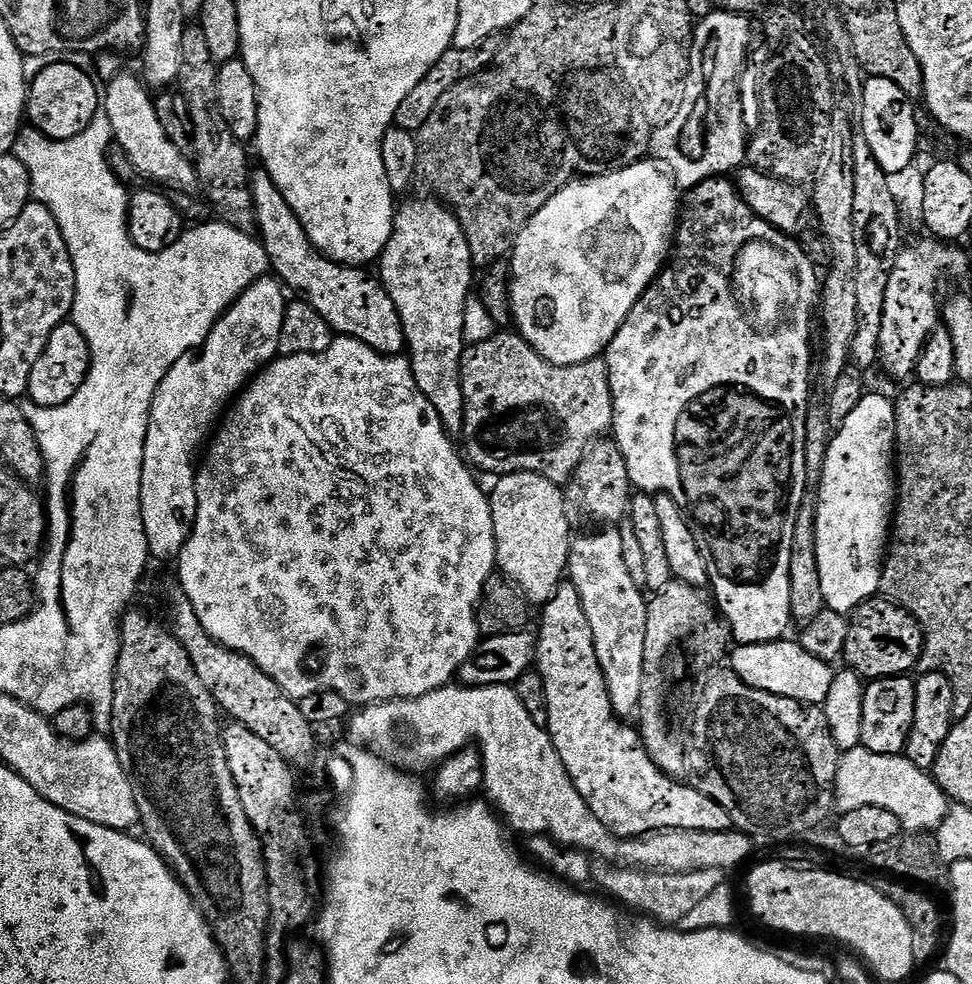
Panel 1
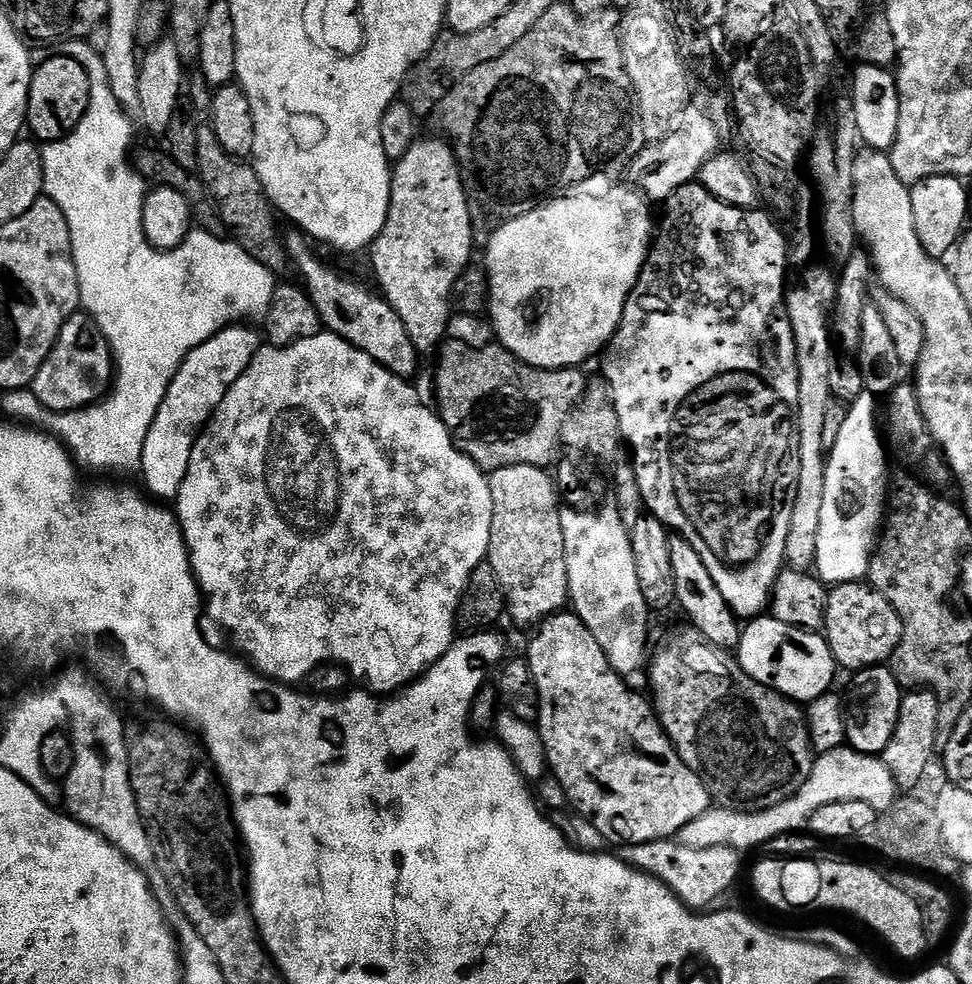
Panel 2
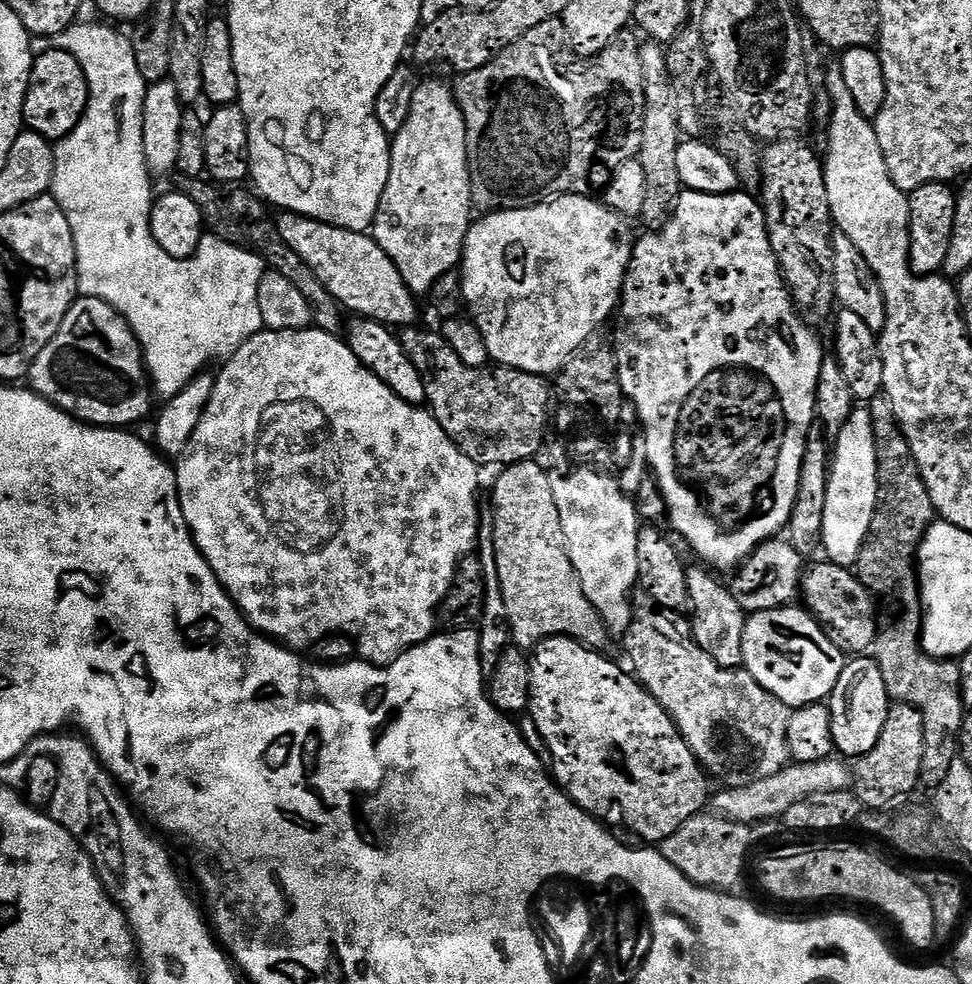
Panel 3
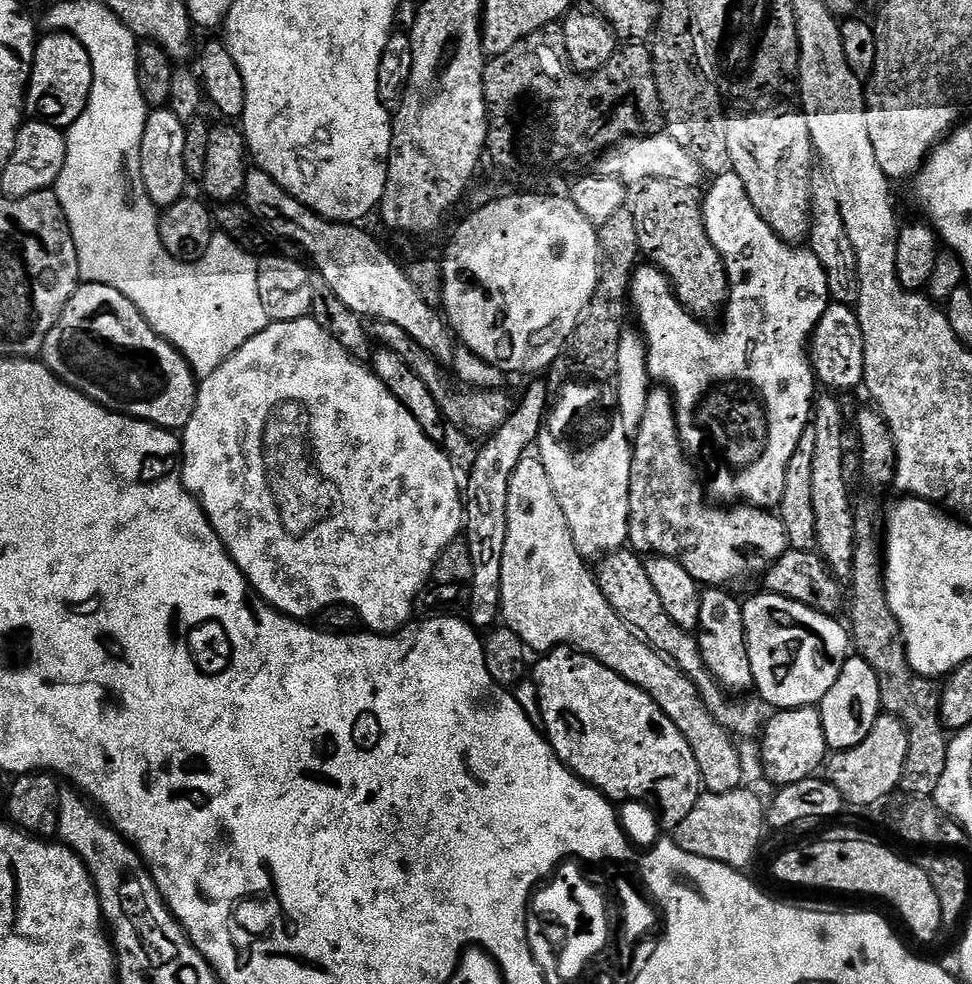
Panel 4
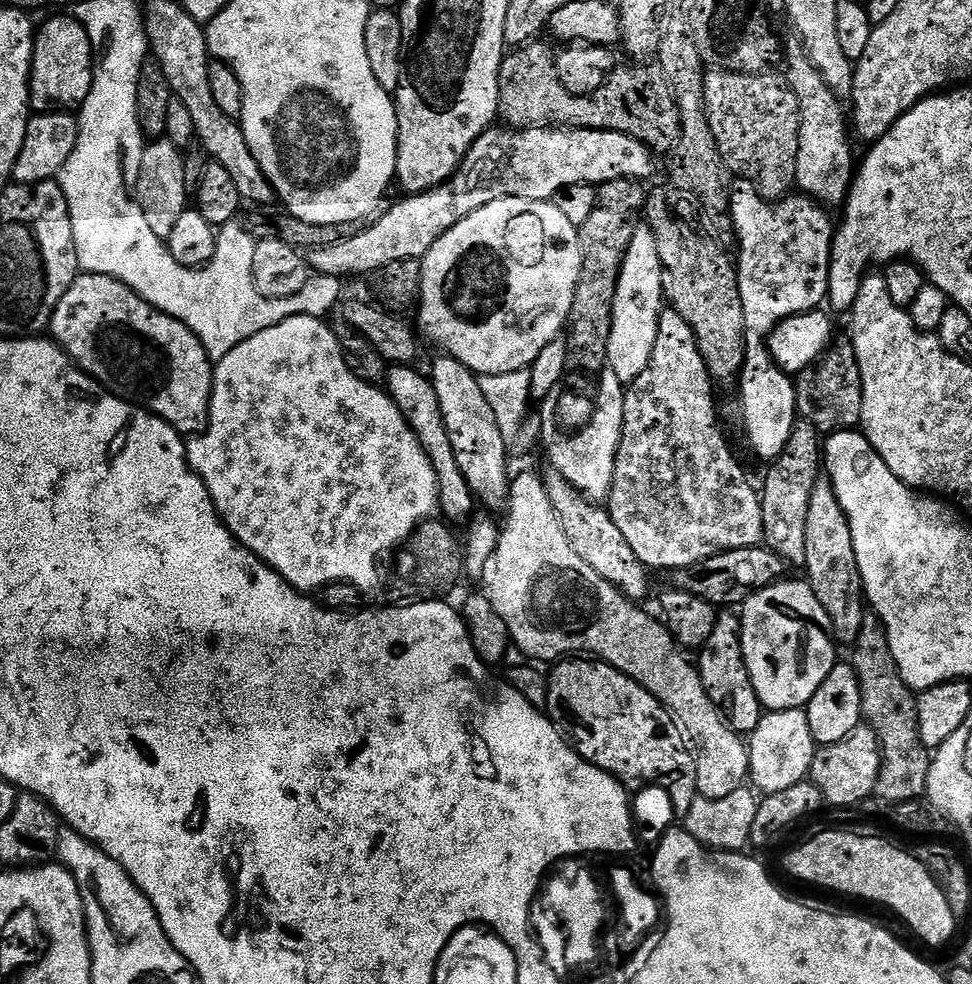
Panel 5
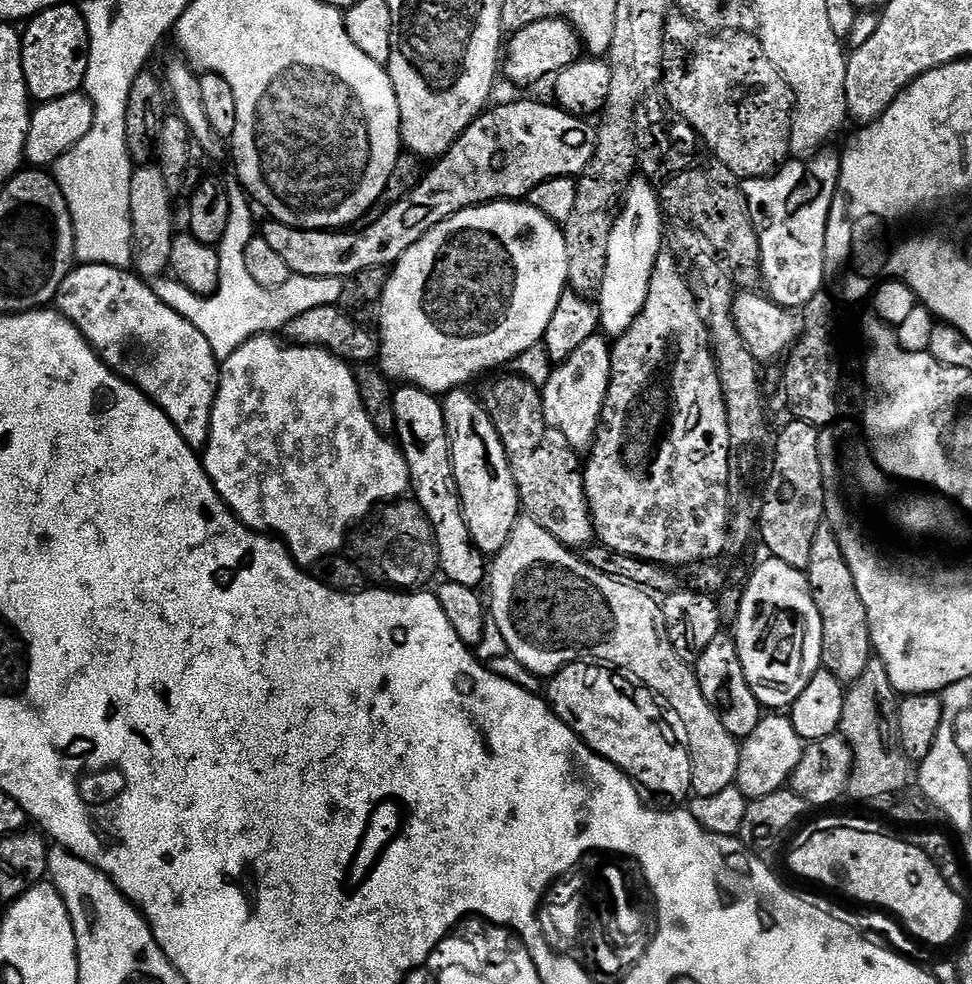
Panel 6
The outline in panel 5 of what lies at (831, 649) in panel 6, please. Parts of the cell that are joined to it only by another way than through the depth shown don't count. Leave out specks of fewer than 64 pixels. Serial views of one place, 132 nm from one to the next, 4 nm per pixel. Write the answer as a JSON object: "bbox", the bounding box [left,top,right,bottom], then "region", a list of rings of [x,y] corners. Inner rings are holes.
{"bbox":[802,478,866,645],"region":[[[826,478],[818,479],[814,494],[810,494],[810,510],[806,510],[805,548],[802,571],[808,575],[805,576],[806,583],[811,586],[812,593],[828,615],[831,635],[841,645],[855,645],[866,619],[866,604],[862,599],[848,519],[834,494],[832,483]]]}

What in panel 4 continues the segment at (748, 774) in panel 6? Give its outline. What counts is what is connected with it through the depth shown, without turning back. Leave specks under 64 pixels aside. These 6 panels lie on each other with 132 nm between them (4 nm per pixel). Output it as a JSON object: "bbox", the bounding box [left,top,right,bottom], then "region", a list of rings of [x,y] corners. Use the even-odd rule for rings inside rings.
{"bbox":[760,707,830,786],"region":[[[815,707],[786,708],[767,717],[762,729],[764,741],[760,744],[760,760],[764,763],[764,772],[772,786],[783,786],[811,780],[821,771],[830,749],[824,731],[822,718]]]}

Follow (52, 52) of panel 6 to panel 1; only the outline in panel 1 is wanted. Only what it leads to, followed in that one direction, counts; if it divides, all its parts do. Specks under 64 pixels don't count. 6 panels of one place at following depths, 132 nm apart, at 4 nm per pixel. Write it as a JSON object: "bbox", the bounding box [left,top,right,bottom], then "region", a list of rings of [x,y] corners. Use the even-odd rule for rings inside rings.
{"bbox":[26,64,102,140],"region":[[[48,64],[36,77],[31,77],[28,86],[26,120],[35,131],[41,132],[49,140],[69,140],[90,122],[102,108],[102,92],[96,84],[76,64]]]}

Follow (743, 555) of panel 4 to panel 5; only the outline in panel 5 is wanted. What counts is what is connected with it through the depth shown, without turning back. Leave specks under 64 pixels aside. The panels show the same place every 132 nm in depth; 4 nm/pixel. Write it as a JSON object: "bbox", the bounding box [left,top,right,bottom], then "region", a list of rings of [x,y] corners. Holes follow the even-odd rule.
{"bbox":[606,326,764,568],"region":[[[677,326],[669,332],[661,331],[653,346],[653,353],[650,354],[649,364],[631,384],[627,385],[624,393],[624,421],[622,422],[622,434],[620,445],[616,451],[614,462],[614,474],[612,475],[612,489],[606,501],[608,519],[614,522],[614,526],[622,532],[622,538],[629,543],[630,550],[634,550],[637,558],[643,562],[645,568],[689,568],[698,562],[702,562],[711,556],[717,556],[730,550],[742,550],[743,548],[755,548],[763,541],[764,527],[762,526],[762,506],[760,505],[759,491],[748,481],[746,473],[740,469],[738,461],[732,457],[720,428],[716,425],[716,404],[712,401],[712,387],[714,381],[708,374],[708,367],[702,358],[702,354],[696,348],[696,340],[691,332],[684,326]]]}

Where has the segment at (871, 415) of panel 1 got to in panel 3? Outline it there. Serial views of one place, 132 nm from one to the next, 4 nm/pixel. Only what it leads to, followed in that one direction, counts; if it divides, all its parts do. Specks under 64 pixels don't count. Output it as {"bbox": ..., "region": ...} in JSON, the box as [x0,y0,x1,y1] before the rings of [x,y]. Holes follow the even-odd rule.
{"bbox":[822,406,879,568],"region":[[[858,406],[850,414],[846,426],[842,426],[840,433],[835,436],[834,451],[830,456],[826,514],[822,522],[822,548],[833,564],[841,564],[843,568],[852,568],[855,565],[856,556],[868,537],[879,493],[874,426],[870,422],[867,407]]]}

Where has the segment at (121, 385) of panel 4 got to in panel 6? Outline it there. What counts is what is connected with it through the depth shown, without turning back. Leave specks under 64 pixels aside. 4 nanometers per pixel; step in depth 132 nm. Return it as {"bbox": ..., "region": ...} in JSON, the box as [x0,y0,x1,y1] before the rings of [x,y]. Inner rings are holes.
{"bbox":[54,264,221,450],"region":[[[80,264],[79,266],[73,267],[72,271],[69,272],[68,277],[62,282],[62,286],[58,290],[54,304],[58,311],[88,339],[89,346],[100,355],[107,368],[111,368],[117,376],[123,376],[125,380],[135,384],[141,392],[145,392],[145,394],[147,394],[147,396],[167,414],[170,418],[170,422],[174,422],[178,434],[182,434],[182,438],[190,445],[190,447],[197,450],[203,450],[203,448],[207,446],[208,439],[210,438],[210,426],[212,425],[212,411],[214,410],[214,402],[216,401],[216,395],[218,394],[218,386],[220,385],[221,361],[216,359],[216,355],[210,346],[210,342],[206,342],[206,338],[202,338],[200,331],[198,331],[189,320],[182,318],[174,310],[170,310],[170,306],[166,306],[166,302],[162,302],[162,298],[158,298],[156,289],[151,283],[145,282],[132,270],[115,268],[109,264]]]}

